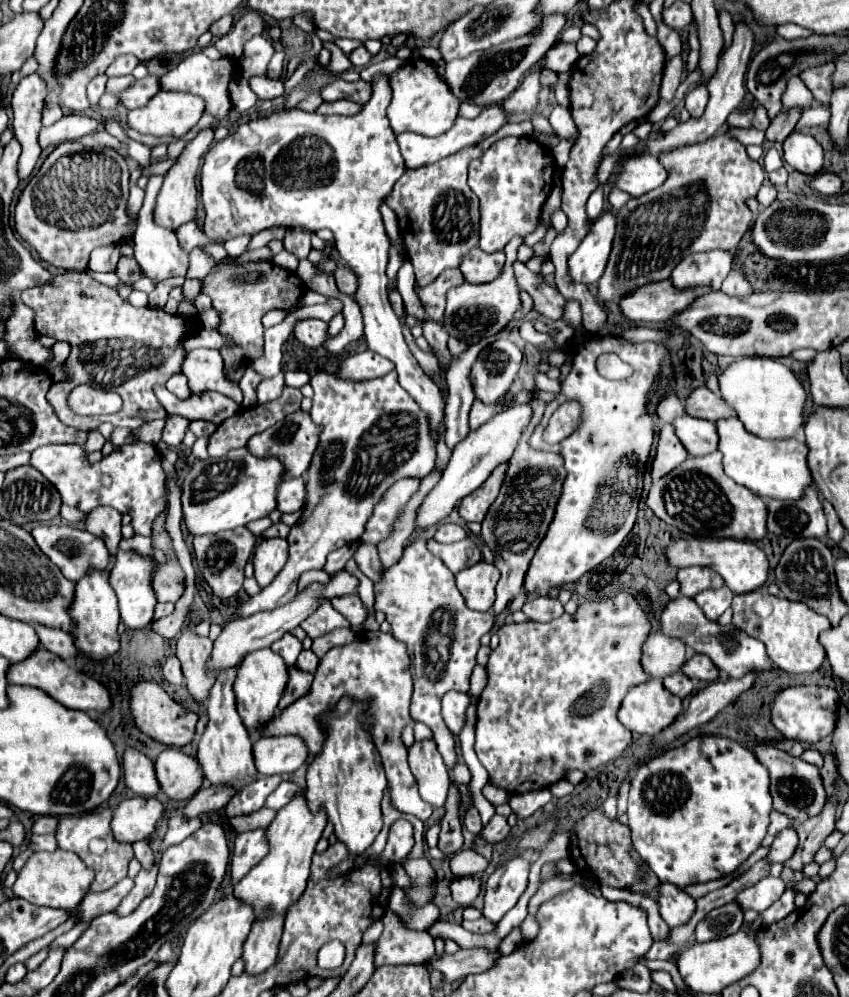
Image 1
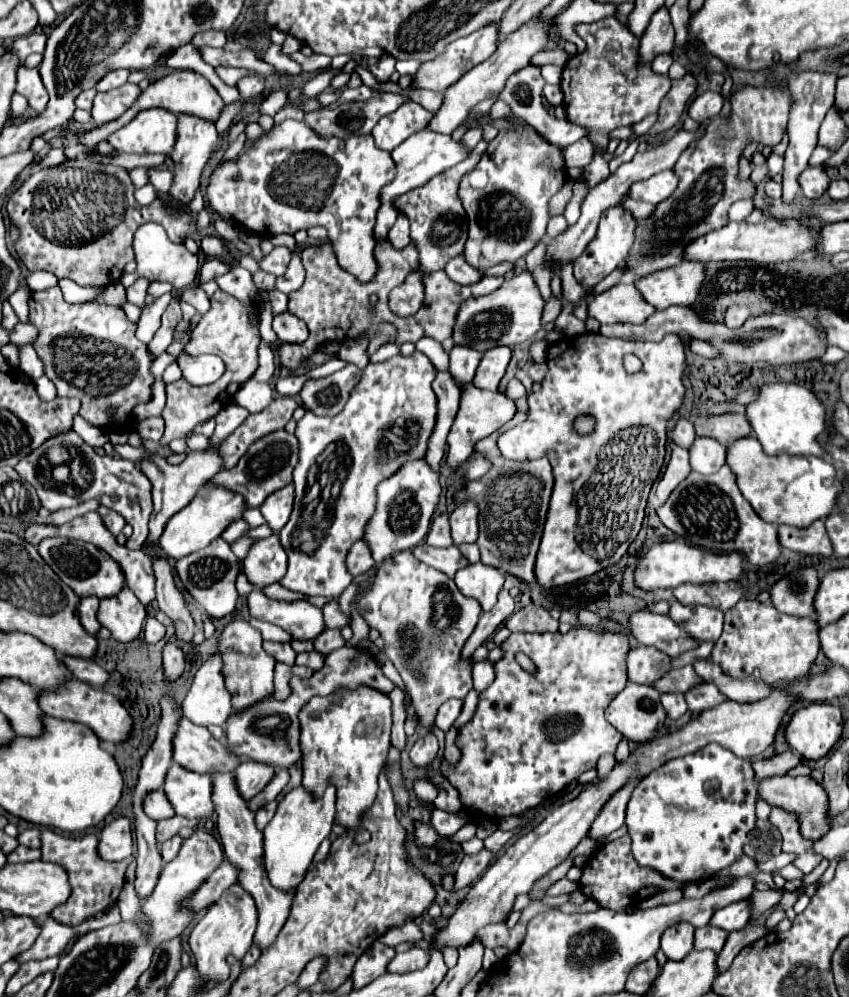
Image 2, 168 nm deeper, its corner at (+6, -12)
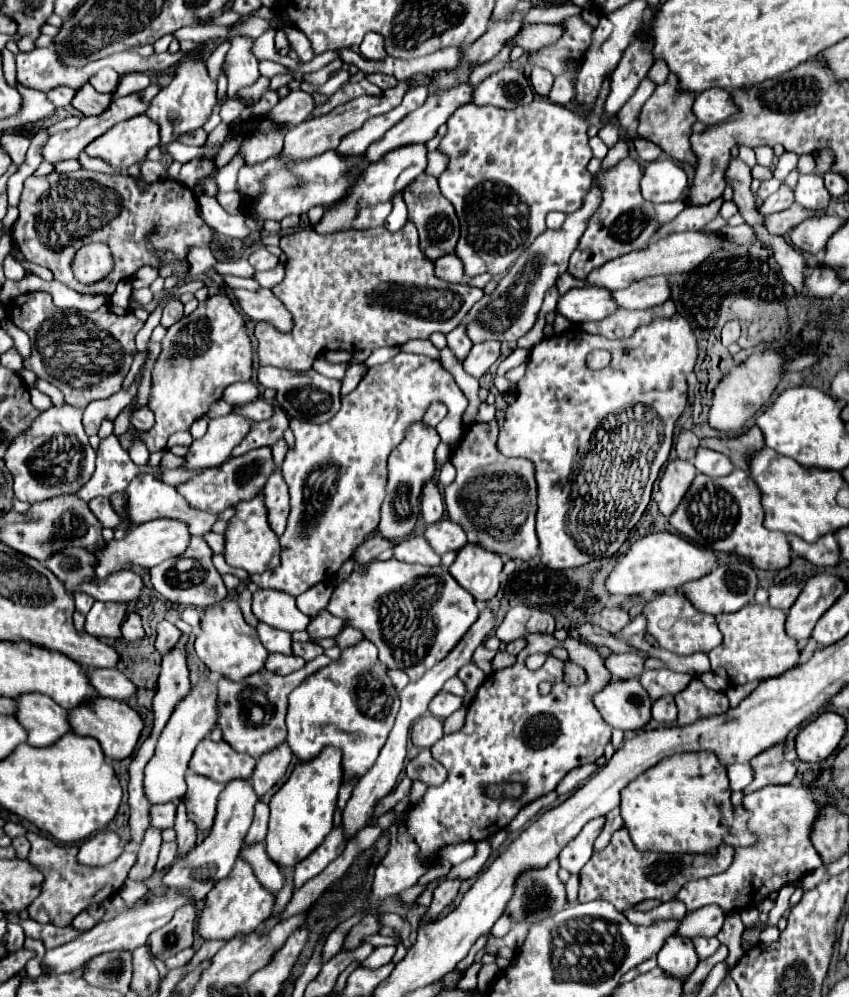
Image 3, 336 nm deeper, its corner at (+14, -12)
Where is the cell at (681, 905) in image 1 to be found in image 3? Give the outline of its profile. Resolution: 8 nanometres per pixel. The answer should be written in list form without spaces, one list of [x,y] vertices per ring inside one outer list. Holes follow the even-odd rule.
[[[670,935],[658,951],[658,967],[674,977],[686,979],[698,965],[698,955],[688,937]]]

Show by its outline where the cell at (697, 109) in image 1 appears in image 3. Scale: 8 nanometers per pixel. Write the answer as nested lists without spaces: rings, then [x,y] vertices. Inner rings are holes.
[[[714,87],[714,89],[706,89],[696,95],[694,115],[698,121],[706,125],[714,125],[714,123],[724,121],[732,113],[736,113],[736,107],[730,99],[730,93],[726,93],[724,89]]]

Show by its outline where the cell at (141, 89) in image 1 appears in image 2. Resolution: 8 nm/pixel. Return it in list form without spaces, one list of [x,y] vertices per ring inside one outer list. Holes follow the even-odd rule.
[[[126,83],[118,89],[98,93],[94,97],[94,107],[92,107],[92,119],[96,125],[102,125],[106,121],[112,121],[114,117],[120,117],[132,103],[134,97],[138,97],[140,87],[134,83]]]

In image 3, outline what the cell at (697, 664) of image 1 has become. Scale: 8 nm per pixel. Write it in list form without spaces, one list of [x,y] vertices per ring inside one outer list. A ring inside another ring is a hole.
[[[656,669],[656,671],[646,671],[640,677],[642,687],[648,691],[650,699],[656,701],[664,695],[676,695],[680,693],[692,677],[688,673],[676,673],[670,669]]]

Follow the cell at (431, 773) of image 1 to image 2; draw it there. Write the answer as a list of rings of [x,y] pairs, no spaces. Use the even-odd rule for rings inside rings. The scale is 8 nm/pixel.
[[[426,733],[416,739],[416,743],[410,751],[410,759],[418,767],[428,767],[434,761],[436,753],[438,753],[438,739],[434,733]]]

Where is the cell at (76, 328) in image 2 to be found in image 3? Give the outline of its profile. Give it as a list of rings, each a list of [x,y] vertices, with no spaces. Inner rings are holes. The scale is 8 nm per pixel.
[[[42,291],[12,299],[8,315],[32,341],[32,355],[24,361],[24,367],[56,385],[64,393],[66,403],[78,405],[78,409],[84,409],[94,399],[106,399],[120,391],[137,353],[134,335],[144,325],[130,309],[116,305],[102,305],[94,313],[60,309],[52,303],[52,297]]]

